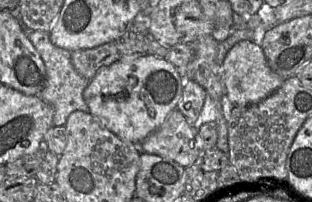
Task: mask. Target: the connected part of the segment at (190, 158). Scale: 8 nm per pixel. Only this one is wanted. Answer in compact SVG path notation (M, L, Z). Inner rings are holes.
M174 109L162 125L140 143L140 152L169 158L184 168L193 165L203 152L203 144L194 125L190 125L179 109Z

